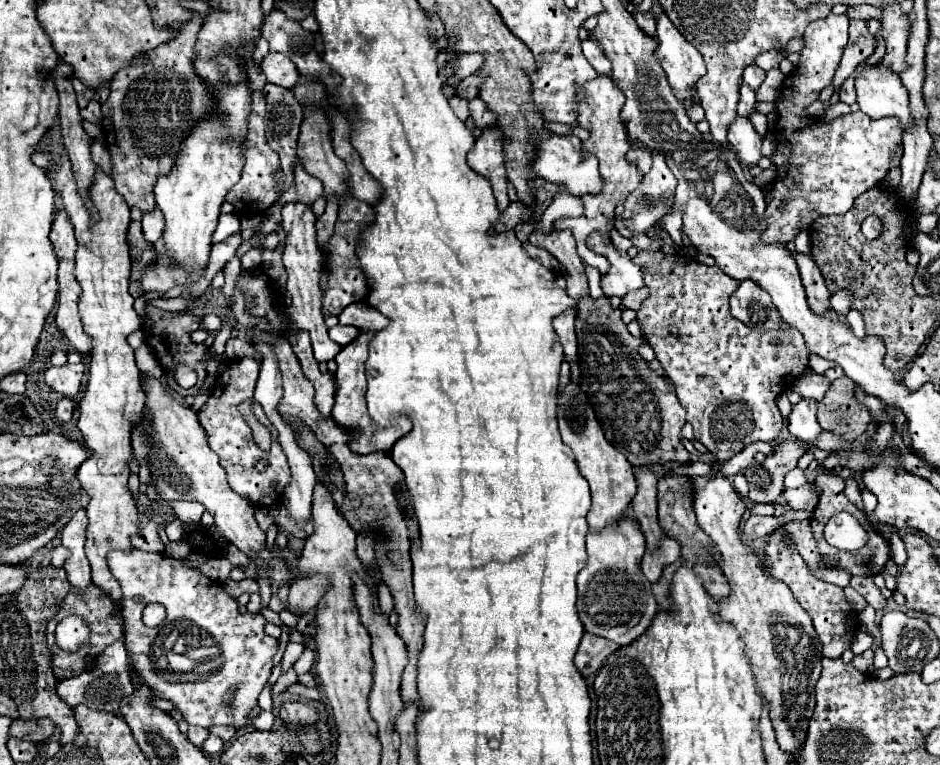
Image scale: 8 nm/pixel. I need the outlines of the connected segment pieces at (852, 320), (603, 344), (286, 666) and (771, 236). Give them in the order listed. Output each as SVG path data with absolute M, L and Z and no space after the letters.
M849 309L849 313L847 313L847 323L849 323L849 327L853 327L853 333L855 333L857 337L863 337L863 335L865 335L863 317L861 317L861 313L859 313L857 309Z
M535 229L529 235L529 241L557 257L567 273L567 293L573 299L579 299L575 321L581 367L579 387L587 395L607 441L617 447L617 451L621 451L633 467L651 467L667 461L687 463L689 453L679 441L681 425L685 423L685 409L677 399L675 387L665 375L665 369L657 361L649 343L627 331L621 311L613 309L607 297L591 299L585 267L577 255L573 235L567 231L541 233Z
M289 641L283 655L283 663L281 663L281 673L287 673L295 665L295 661L301 657L301 653L303 653L303 645Z
M829 15L809 23L791 85L783 87L781 97L775 101L779 113L775 137L779 147L771 155L771 161L777 165L777 179L765 195L767 229L761 235L765 243L787 243L799 231L807 229L817 217L847 213L861 193L883 181L891 169L891 153L901 147L903 131L897 119L873 121L873 147L869 149L867 141L871 119L865 113L850 112L830 123L813 123L807 117L807 105L817 101L819 93L831 85L847 45L847 27L847 15Z

